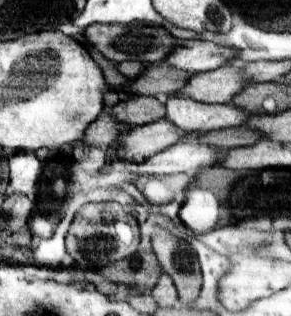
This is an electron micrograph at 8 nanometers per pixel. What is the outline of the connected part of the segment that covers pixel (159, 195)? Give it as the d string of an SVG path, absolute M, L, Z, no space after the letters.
M171 174L171 176L145 176L137 180L137 184L147 202L159 206L179 200L179 196L187 190L189 180L185 174Z

